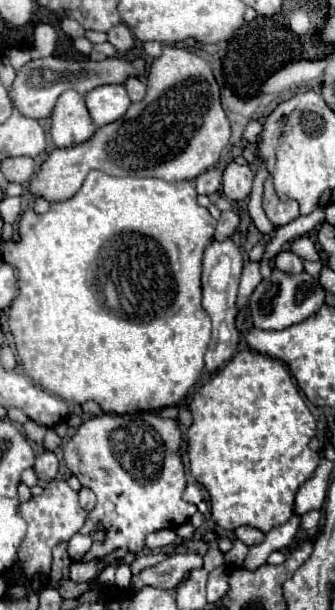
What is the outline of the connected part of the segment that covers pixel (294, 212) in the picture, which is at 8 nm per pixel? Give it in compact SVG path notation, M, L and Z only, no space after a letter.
M266 178L266 180L264 180L262 208L264 208L266 216L270 218L270 222L272 222L274 226L290 224L290 222L294 222L294 220L300 216L300 212L298 212L298 202L294 202L294 200L282 202L282 200L276 196L274 186L272 186L272 178Z

